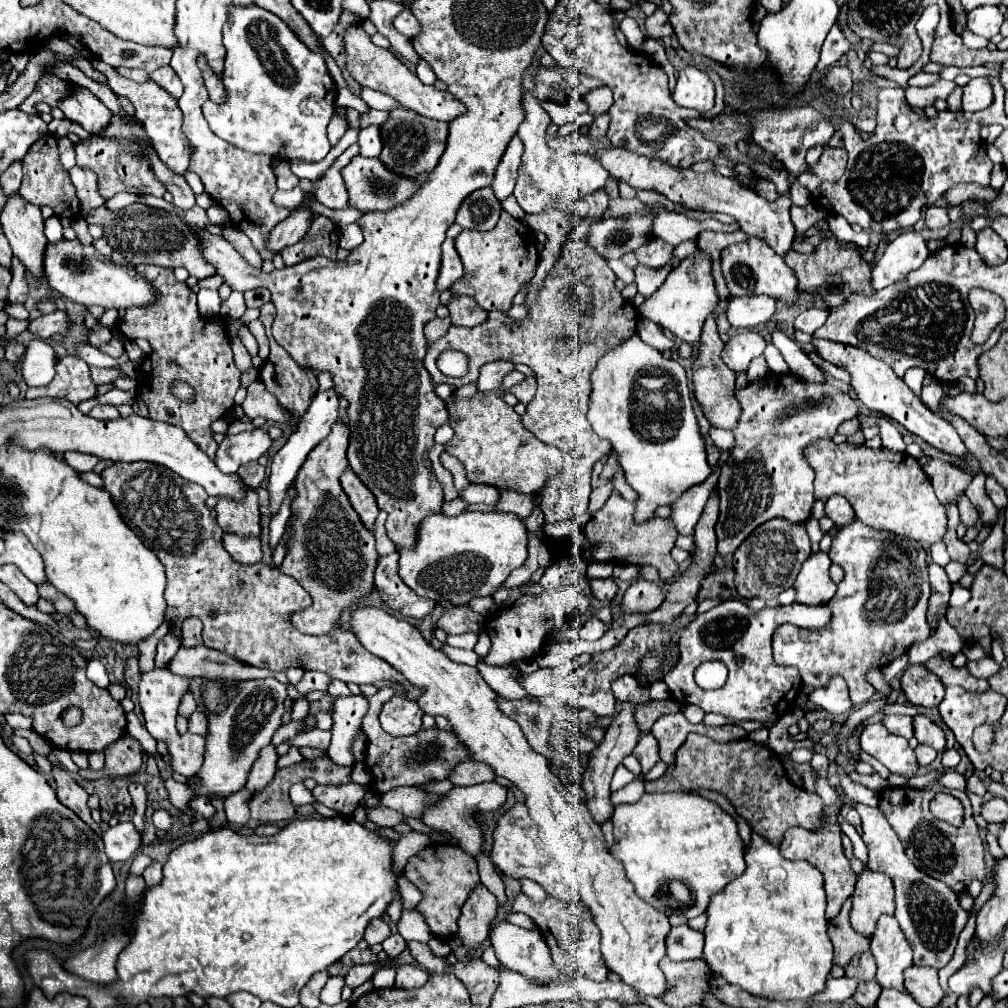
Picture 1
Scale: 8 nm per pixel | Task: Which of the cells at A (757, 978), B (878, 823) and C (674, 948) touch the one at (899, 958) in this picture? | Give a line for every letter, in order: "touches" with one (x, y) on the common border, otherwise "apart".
A: apart
B: touches (905, 938)
C: apart

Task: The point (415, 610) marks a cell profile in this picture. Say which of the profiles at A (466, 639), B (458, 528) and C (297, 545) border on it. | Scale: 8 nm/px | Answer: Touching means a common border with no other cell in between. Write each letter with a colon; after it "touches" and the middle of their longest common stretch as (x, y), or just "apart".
A: apart
B: touches (407, 585)
C: touches (374, 571)

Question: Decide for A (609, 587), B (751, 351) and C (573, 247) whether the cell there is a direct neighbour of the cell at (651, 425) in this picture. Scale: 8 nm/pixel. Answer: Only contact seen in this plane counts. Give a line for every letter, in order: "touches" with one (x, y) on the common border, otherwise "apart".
A: apart
B: apart
C: touches (591, 390)

